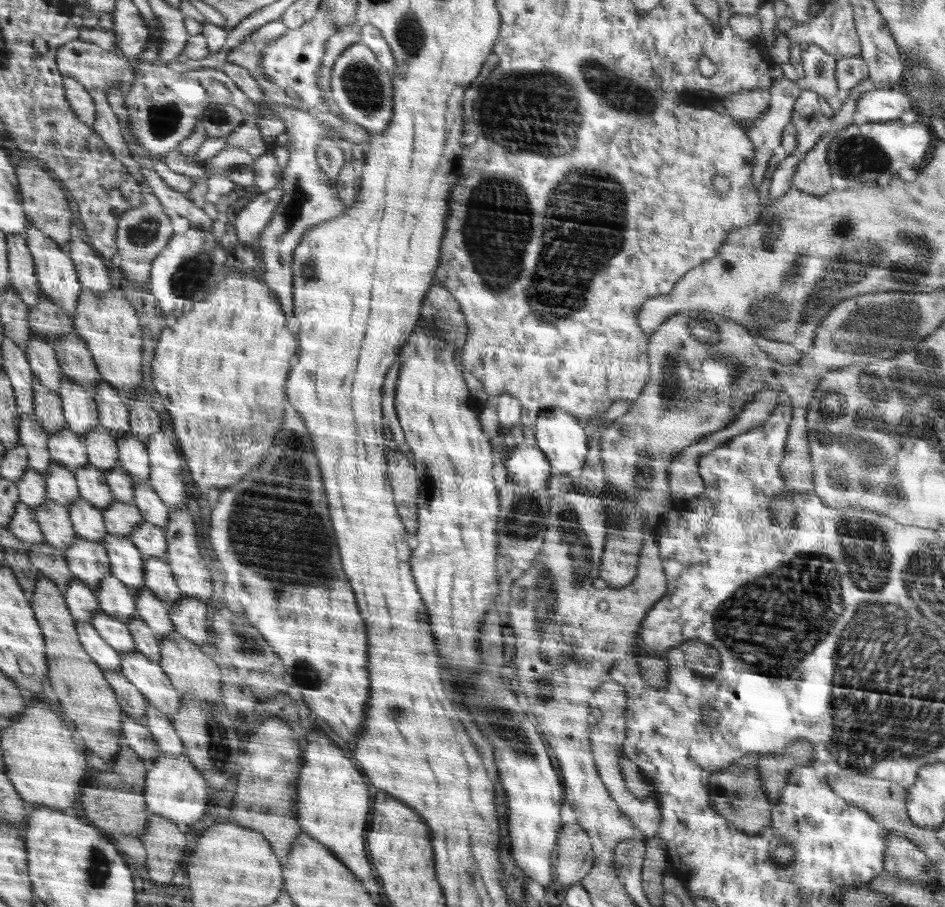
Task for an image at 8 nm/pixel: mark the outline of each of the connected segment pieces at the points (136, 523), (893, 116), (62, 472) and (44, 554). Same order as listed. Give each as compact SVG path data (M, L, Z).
M117 500L103 511L109 532L124 538L133 538L133 532L146 521L136 503Z
M892 88L875 89L864 92L856 102L856 110L853 114L853 122L866 124L871 122L896 121L900 114L910 110L908 96L896 92Z
M54 460L45 477L47 478L48 498L51 501L70 508L71 504L82 496L75 472L58 461Z
M48 542L29 546L28 557L30 563L43 575L57 582L63 590L67 590L72 579L76 577L65 552Z

